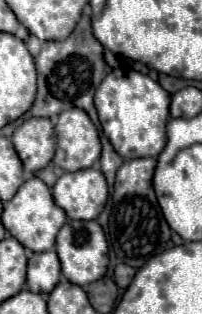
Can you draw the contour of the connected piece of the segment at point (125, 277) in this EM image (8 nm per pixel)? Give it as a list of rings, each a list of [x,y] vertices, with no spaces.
[[[117,265],[115,267],[115,283],[119,285],[119,287],[129,287],[129,283],[133,281],[133,277],[135,277],[135,269],[133,267],[129,267],[129,265]]]

